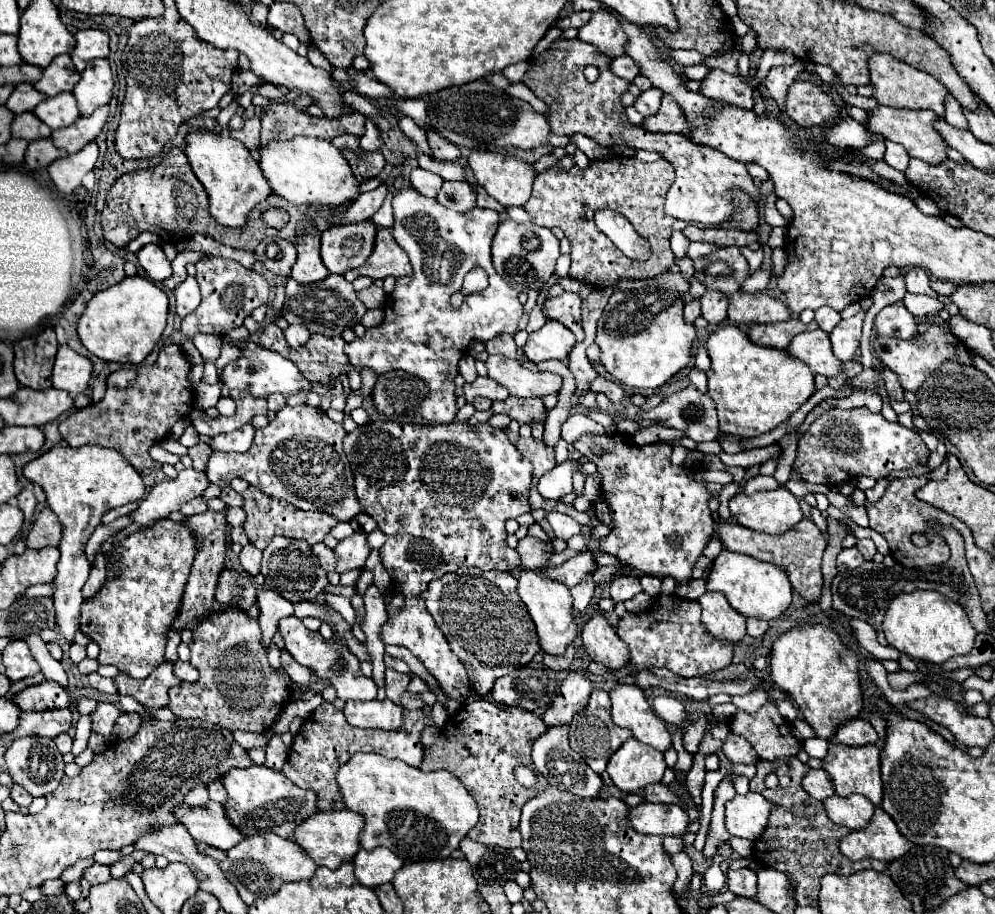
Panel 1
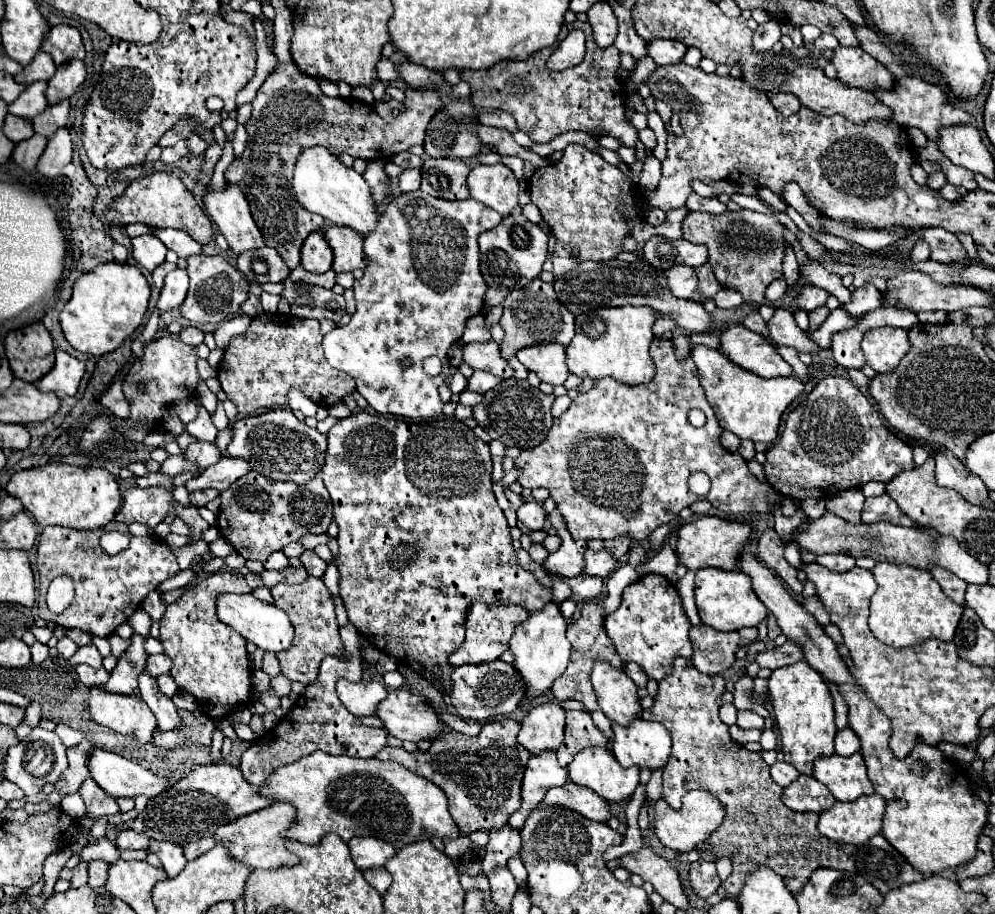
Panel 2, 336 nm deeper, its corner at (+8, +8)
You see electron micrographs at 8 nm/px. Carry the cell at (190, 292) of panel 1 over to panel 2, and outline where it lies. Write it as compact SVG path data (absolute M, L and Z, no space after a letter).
M173 269L167 273L165 277L165 285L161 289L161 299L157 303L157 307L161 311L169 311L169 309L177 309L187 295L189 289L189 277L187 271L183 269Z

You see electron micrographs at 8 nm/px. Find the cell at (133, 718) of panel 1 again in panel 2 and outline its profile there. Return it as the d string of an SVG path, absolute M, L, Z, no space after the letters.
M81 741L75 747L67 749L67 757L69 757L69 767L63 771L63 775L59 777L59 781L55 783L55 791L61 795L69 795L69 793L77 793L81 783L89 777L89 769L87 769L87 757L89 751L93 749L91 743Z

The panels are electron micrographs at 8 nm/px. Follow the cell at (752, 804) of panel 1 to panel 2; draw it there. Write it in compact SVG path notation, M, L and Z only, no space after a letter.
M691 791L691 793L685 793L681 809L671 809L671 807L667 807L667 803L663 799L659 799L655 803L653 829L655 829L657 839L665 847L683 853L683 851L691 851L699 843L703 843L721 825L721 821L723 821L723 807L715 799L715 795L711 795L707 791Z

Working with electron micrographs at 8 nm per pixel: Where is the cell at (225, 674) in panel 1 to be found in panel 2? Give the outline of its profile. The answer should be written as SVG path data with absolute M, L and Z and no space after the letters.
M221 571L207 575L197 585L191 585L181 599L167 605L163 619L159 621L159 641L165 647L165 655L171 657L171 675L179 689L191 693L199 709L211 719L221 719L233 713L237 707L249 705L251 695L251 667L245 649L245 639L223 625L215 613L215 601L223 593L251 593L241 573Z

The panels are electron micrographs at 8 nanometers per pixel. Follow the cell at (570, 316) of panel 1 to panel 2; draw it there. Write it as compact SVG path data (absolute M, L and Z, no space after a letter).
M533 279L527 287L519 291L511 291L503 301L503 315L499 325L505 331L503 341L499 343L499 351L503 359L513 357L519 349L531 347L535 343L561 343L569 345L575 331L575 317L557 301L551 283L543 283L541 279Z

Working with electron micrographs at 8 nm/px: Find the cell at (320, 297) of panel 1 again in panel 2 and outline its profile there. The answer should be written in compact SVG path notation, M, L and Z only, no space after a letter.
M287 279L283 285L285 285L283 297L289 301L291 313L295 317L339 321L345 315L343 295L335 295L331 289L305 285L305 283L293 283L291 279Z

